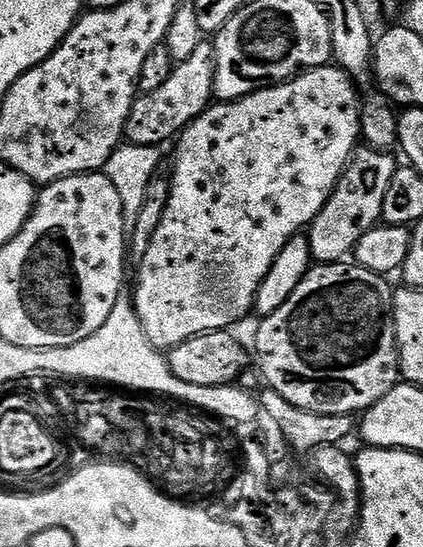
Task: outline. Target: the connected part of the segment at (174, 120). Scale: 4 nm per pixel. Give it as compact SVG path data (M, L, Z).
M203 41L187 61L174 66L171 77L167 77L167 82L159 89L146 95L138 94L137 99L131 105L131 113L127 117L125 126L125 139L135 146L153 146L160 148L168 139L176 140L181 132L189 124L194 123L214 102L213 86L215 85L215 53L212 42Z

